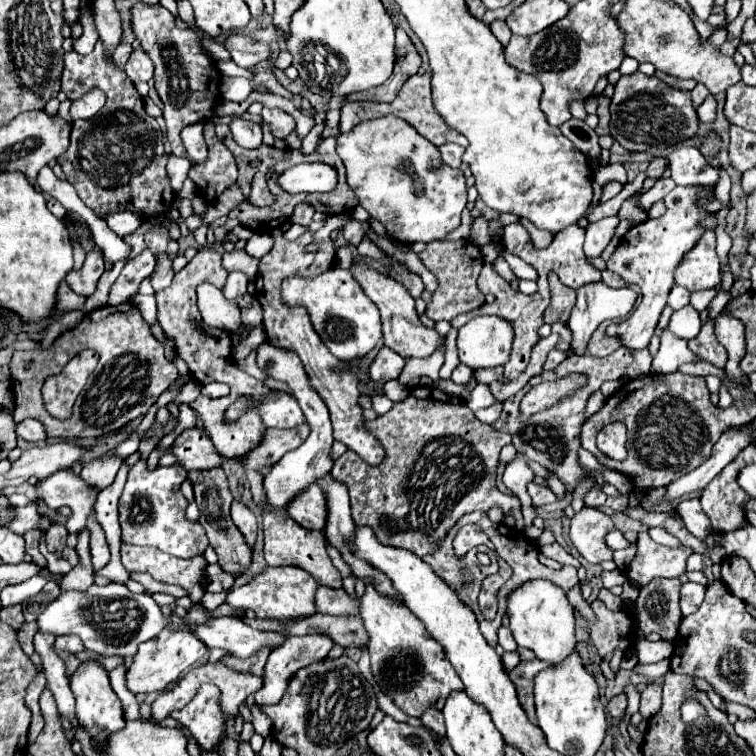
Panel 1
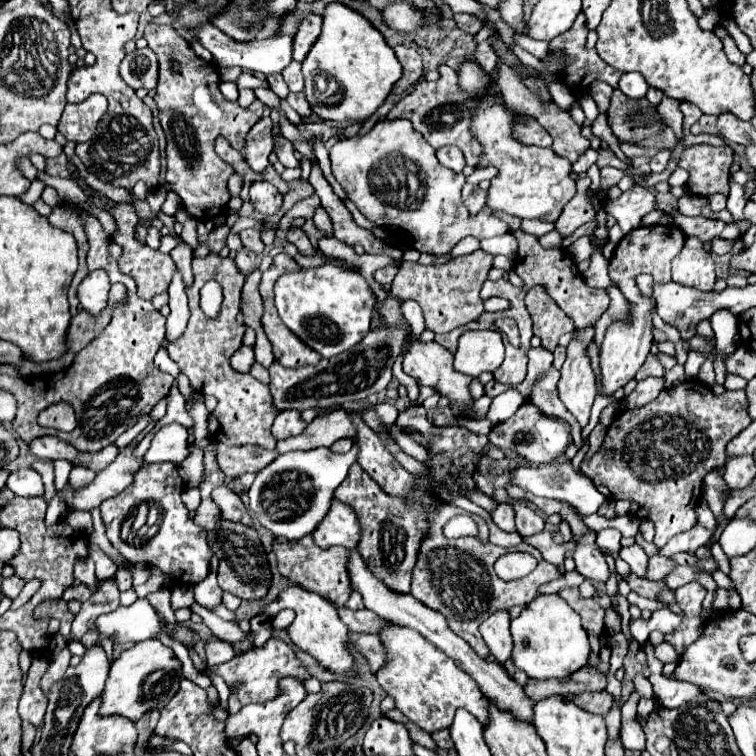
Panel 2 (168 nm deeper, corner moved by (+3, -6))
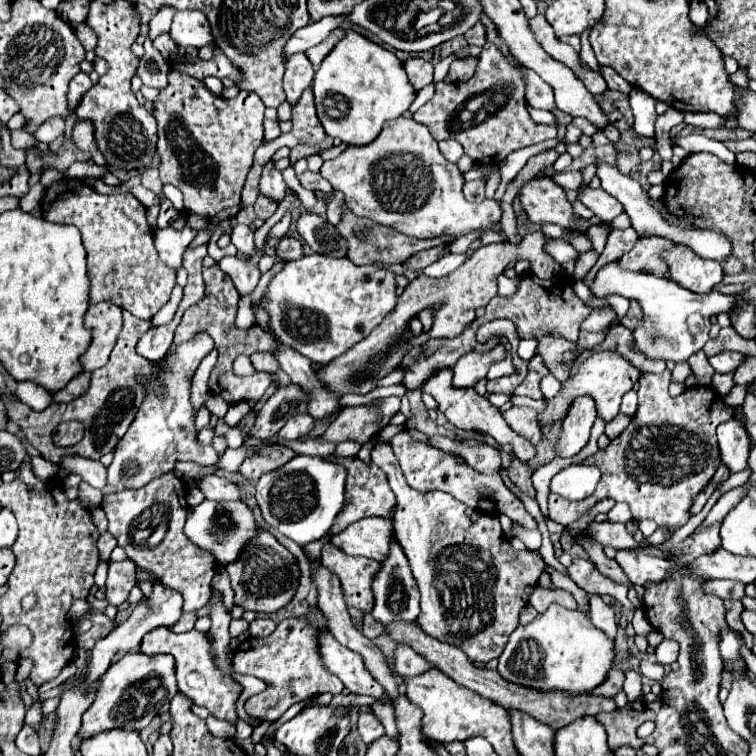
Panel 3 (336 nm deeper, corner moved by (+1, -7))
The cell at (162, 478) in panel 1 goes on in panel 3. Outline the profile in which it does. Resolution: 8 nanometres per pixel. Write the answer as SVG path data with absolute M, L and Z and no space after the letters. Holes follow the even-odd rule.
M165 473L161 475L161 479L153 479L153 483L137 489L137 491L119 491L119 493L113 493L113 495L105 495L101 507L103 511L107 513L107 521L109 521L109 533L117 539L117 545L125 549L127 557L143 571L151 573L153 577L157 577L161 583L177 589L183 593L183 599L185 599L185 605L183 605L183 611L195 611L199 607L203 607L209 597L211 597L211 579L215 575L215 559L211 553L199 549L197 545L193 545L185 533L183 533L183 525L185 525L185 517L187 517L187 501L185 501L185 483L181 479L177 479L173 473ZM167 517L167 533L163 537L163 541L155 547L155 545L149 545L149 537L153 535L153 531L157 529L157 525L161 523L161 519Z

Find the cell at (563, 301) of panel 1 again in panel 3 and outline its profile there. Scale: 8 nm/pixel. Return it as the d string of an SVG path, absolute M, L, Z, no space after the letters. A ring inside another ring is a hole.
M547 335L543 339L539 339L539 347L537 347L537 353L543 357L543 363L547 365L547 369L559 379L559 381L565 381L569 379L571 375L571 367L573 363L577 361L577 345L571 343L571 341L565 341L565 339L557 339L553 335ZM563 353L575 353L575 357L567 363L563 359Z

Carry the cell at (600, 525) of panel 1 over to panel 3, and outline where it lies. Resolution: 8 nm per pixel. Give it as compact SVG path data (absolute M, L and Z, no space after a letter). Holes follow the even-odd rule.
M573 561L571 567L567 567L567 575L583 589L587 595L611 595L617 601L621 601L624 608L635 610L633 604L627 599L627 587L613 583L605 575L597 571L597 567L591 561Z

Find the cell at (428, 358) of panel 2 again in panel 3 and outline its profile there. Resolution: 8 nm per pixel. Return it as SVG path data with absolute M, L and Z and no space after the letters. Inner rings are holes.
M443 369L443 371L435 373L431 379L427 379L425 385L423 385L423 391L433 395L433 399L435 399L437 405L439 405L439 411L447 417L447 421L449 421L451 425L455 425L457 429L463 429L463 431L479 431L479 433L483 433L483 435L489 435L489 437L493 437L499 445L511 443L511 445L515 447L515 457L517 457L519 461L531 461L531 459L537 455L535 445L529 443L529 441L525 441L521 435L517 435L517 433L505 423L505 419L501 417L501 411L499 411L497 407L493 407L487 397L477 395L475 389L455 389L455 387L451 385L451 375L453 375L451 369Z

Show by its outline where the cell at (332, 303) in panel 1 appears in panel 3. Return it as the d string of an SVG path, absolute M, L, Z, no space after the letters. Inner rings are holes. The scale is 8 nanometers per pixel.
M313 253L285 263L283 269L269 281L269 287L259 303L267 309L269 329L277 335L277 339L317 363L329 363L331 359L343 355L349 347L353 347L353 343L365 339L365 335L369 335L369 331L373 331L373 327L377 327L377 323L381 323L381 319L389 311L393 311L397 299L397 281L393 271L381 271L369 265L359 267L351 259L333 259Z

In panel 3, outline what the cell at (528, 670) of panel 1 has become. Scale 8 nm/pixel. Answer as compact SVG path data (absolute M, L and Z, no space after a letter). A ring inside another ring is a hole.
M613 669L613 671L609 671L607 681L603 685L599 685L593 693L603 695L603 697L615 697L623 689L623 681L625 681L625 673L621 669Z

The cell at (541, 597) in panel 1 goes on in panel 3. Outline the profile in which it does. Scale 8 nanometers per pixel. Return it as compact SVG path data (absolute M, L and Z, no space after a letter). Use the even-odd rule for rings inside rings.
M551 605L543 615L537 615L529 625L517 627L505 645L497 671L499 675L521 687L537 691L567 691L571 697L589 695L605 681L615 659L615 645L603 631L599 631L585 613L569 611Z

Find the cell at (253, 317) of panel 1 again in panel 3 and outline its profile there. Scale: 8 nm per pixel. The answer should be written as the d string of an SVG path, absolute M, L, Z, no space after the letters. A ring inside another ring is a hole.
M255 353L255 355L251 355L251 361L257 363L257 371L265 371L265 373L275 375L279 369L277 359L273 359L273 355L269 355L269 353Z

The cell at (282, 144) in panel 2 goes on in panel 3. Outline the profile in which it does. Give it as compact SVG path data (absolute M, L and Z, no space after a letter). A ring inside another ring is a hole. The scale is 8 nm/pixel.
M301 159L301 161L295 163L295 173L297 173L297 179L301 181L301 185L303 185L305 189L315 191L315 193L317 193L317 191L325 193L325 205L331 201L331 197L333 197L333 187L331 187L325 179L321 179L319 173L311 173L311 171L307 169L307 161L305 161L305 159Z

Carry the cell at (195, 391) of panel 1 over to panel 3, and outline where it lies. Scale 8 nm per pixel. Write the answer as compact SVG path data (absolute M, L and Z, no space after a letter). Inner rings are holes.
M65 457L61 467L69 469L71 473L79 473L83 481L95 489L103 489L107 485L107 469L101 465L101 461L85 457Z

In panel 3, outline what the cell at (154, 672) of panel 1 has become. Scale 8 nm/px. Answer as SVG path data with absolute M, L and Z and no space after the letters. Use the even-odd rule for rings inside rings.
M127 653L117 663L113 663L107 673L93 685L95 699L91 707L83 713L83 723L77 733L79 739L89 739L101 731L127 729L141 731L157 715L159 707L177 695L175 681L175 661L171 655L143 655Z

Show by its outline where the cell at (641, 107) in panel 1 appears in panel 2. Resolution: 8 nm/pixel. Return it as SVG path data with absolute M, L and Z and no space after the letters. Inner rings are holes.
M619 88L611 96L611 106L607 110L609 126L621 142L641 144L649 138L663 134L665 124L655 106L647 98L629 98Z

